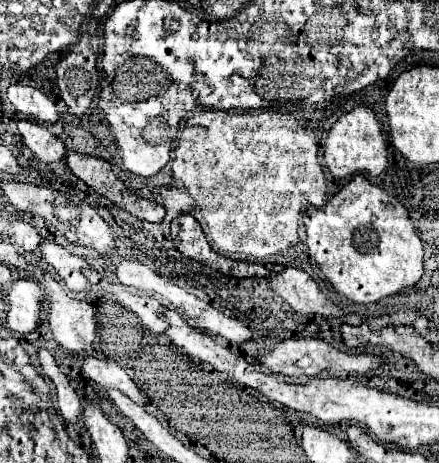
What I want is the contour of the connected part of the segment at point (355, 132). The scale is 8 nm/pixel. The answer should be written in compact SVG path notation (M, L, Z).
M359 105L353 111L339 117L339 121L331 127L327 135L323 159L325 159L325 167L329 169L329 173L337 179L363 173L363 171L369 175L379 175L387 167L387 145L383 141L375 113Z

